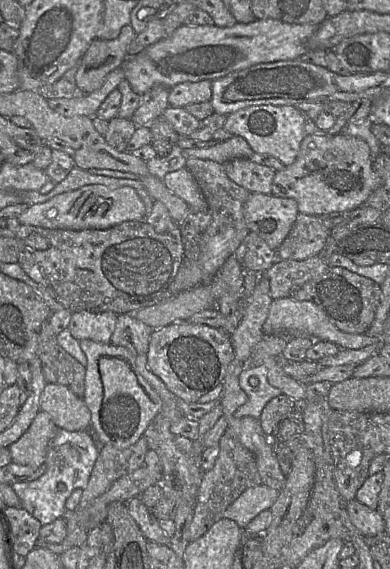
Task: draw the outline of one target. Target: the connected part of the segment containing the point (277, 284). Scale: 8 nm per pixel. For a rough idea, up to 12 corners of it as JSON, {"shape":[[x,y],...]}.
{"shape":[[322,250],[305,260],[278,260],[263,274],[271,299],[325,273]]}

